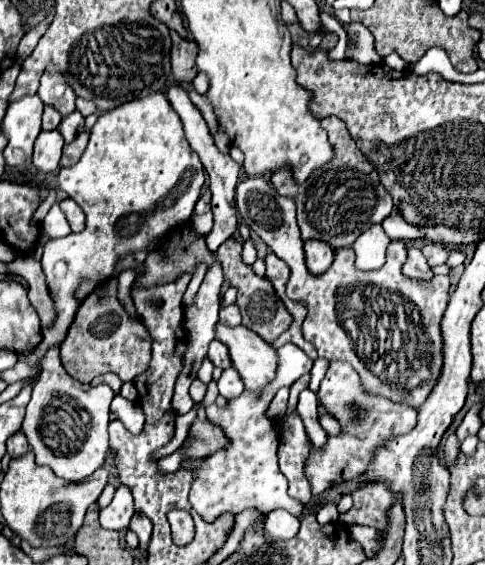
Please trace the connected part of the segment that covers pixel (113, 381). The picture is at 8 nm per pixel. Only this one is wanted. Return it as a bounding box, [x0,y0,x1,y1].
[90,374,122,394]

